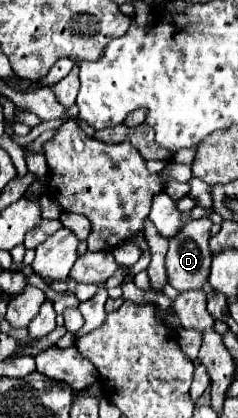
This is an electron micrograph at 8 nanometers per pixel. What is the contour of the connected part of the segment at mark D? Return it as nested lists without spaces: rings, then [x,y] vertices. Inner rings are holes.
[[[210,218],[190,220],[190,222],[184,224],[184,230],[176,238],[170,238],[170,250],[166,254],[166,270],[168,270],[170,286],[174,286],[176,290],[180,290],[180,292],[184,292],[184,290],[200,290],[202,286],[208,284],[210,262],[212,262],[210,228],[212,228]]]

